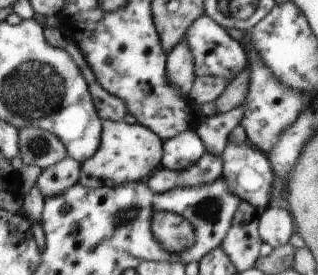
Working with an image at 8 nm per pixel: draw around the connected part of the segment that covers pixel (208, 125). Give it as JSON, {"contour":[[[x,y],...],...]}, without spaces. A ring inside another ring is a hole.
{"contour":[[[242,104],[224,114],[203,117],[200,125],[195,127],[195,134],[203,143],[203,148],[211,155],[220,155],[231,130],[240,123],[243,116]]]}

